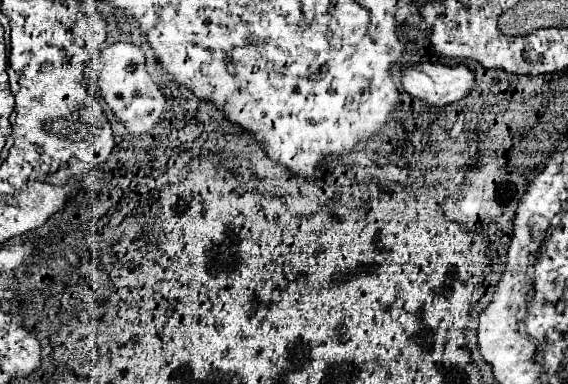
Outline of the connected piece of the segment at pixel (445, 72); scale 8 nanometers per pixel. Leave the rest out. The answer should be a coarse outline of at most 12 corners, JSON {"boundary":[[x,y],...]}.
{"boundary":[[419,63],[403,89],[437,107],[463,99],[475,71]]}

